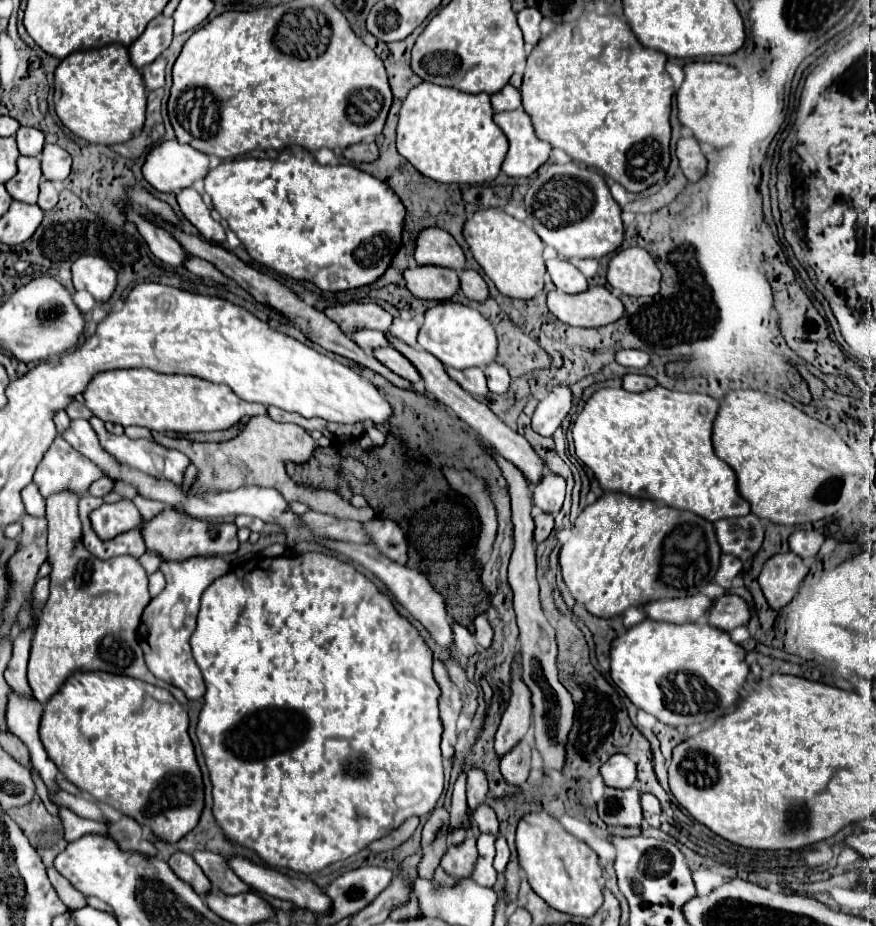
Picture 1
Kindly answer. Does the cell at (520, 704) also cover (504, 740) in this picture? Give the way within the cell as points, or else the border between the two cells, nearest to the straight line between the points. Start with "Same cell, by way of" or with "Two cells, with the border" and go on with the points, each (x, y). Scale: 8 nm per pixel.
Same cell, by way of (516, 724)

